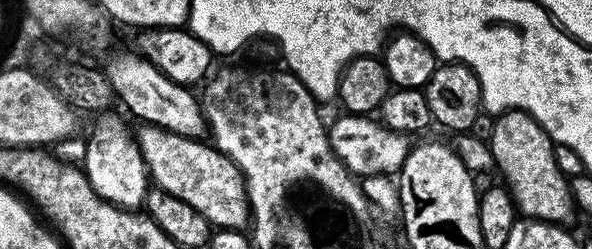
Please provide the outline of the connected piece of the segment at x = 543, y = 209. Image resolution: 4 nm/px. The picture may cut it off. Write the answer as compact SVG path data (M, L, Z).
M551 138L538 142L532 154L502 154L492 152L495 169L505 178L506 189L512 195L516 209L525 219L537 222L564 224L574 214L574 203L569 179L561 172L556 163L556 146Z

